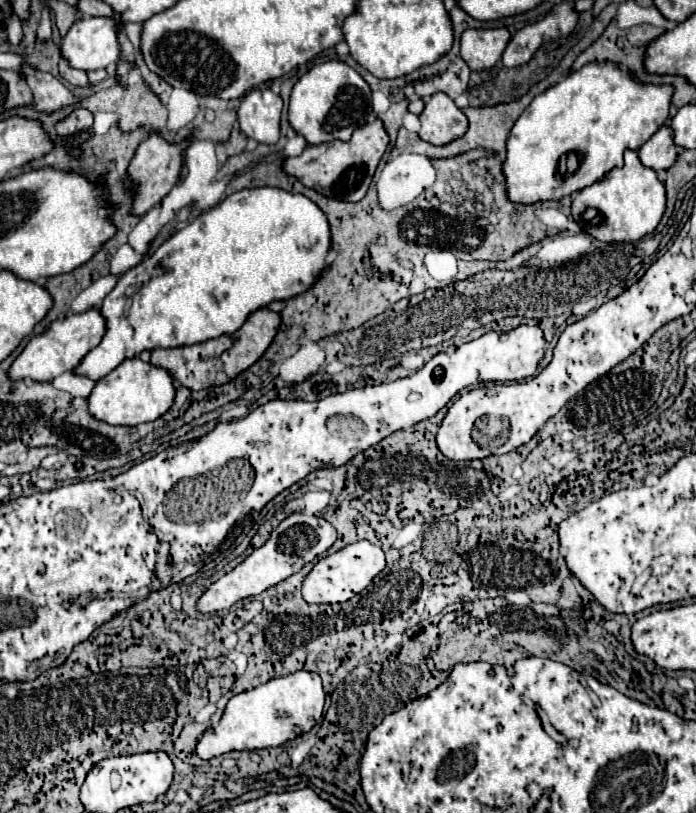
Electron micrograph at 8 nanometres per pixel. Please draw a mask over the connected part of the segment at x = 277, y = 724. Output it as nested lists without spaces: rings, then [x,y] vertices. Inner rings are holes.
[[[295,672],[261,684],[253,690],[233,696],[217,726],[207,730],[197,744],[197,754],[203,760],[217,758],[233,750],[277,748],[297,736],[309,732],[323,718],[325,692],[321,678],[311,672]]]

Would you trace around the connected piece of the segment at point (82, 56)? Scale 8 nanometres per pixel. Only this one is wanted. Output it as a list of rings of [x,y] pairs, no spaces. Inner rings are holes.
[[[119,16],[77,20],[61,40],[61,56],[71,68],[85,72],[115,64],[119,60],[115,22],[121,22]]]

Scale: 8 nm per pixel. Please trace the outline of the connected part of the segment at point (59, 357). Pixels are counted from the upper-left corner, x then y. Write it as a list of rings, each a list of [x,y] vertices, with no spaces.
[[[97,308],[85,310],[81,314],[71,314],[65,316],[63,320],[51,322],[41,334],[33,336],[25,350],[17,356],[9,370],[11,380],[21,380],[21,378],[31,378],[37,382],[51,382],[53,378],[61,376],[63,372],[75,368],[89,350],[93,350],[101,338],[105,336],[105,318]]]

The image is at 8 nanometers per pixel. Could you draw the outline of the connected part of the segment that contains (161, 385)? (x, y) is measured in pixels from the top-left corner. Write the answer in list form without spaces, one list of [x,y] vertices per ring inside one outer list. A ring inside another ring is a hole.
[[[131,358],[121,362],[113,372],[103,376],[93,392],[89,394],[89,412],[107,424],[117,426],[137,426],[161,418],[175,402],[175,384],[173,376],[165,368],[157,368],[141,358]]]

